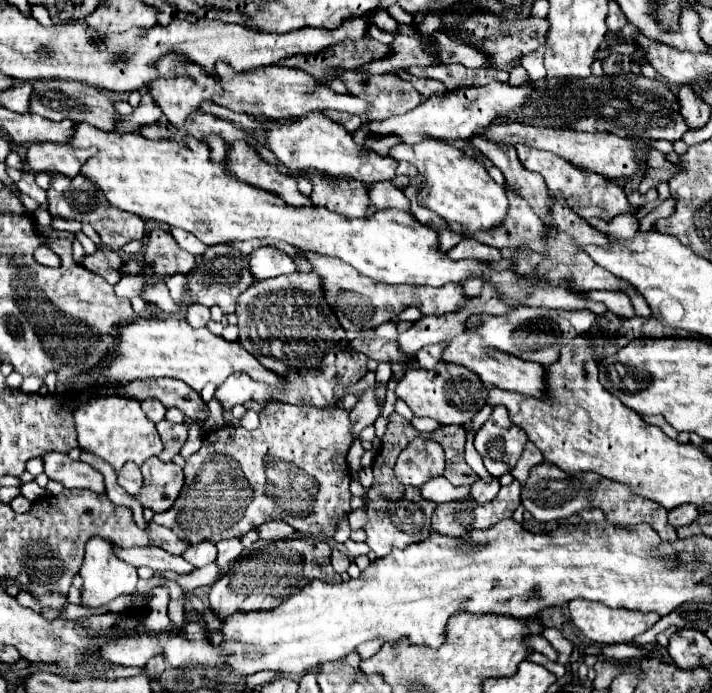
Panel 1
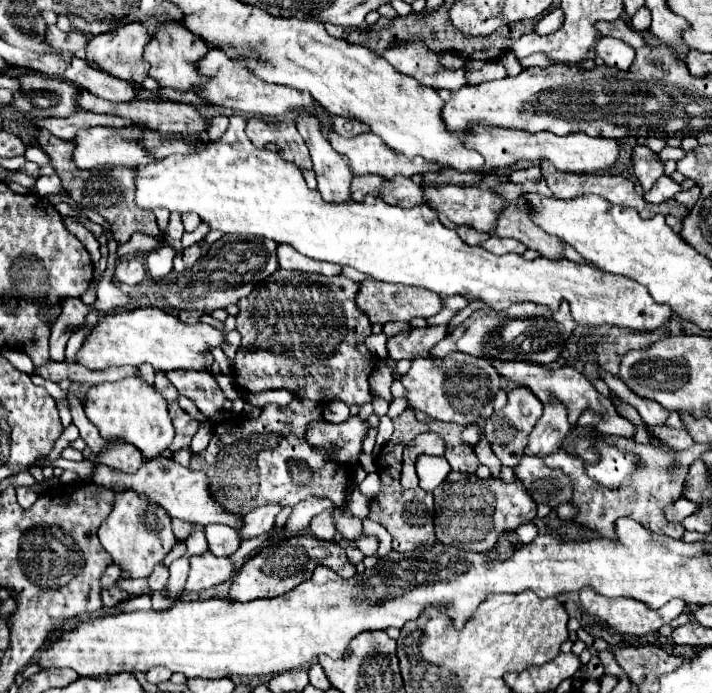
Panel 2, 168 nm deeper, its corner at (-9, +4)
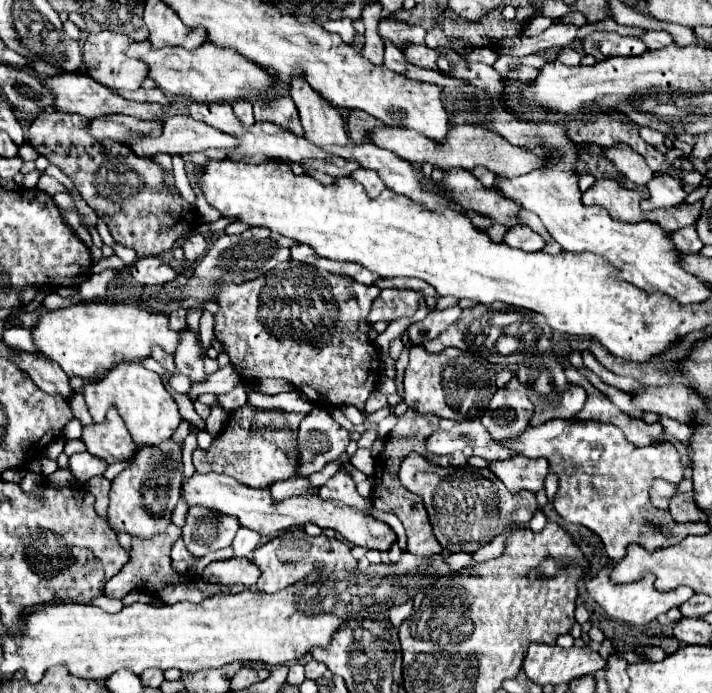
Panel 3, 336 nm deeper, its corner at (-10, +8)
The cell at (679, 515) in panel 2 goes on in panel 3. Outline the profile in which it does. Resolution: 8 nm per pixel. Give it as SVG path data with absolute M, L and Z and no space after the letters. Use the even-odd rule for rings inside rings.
M658 480L658 484L654 484L654 492L650 492L650 500L654 500L654 506L660 510L668 510L670 498L676 494L676 484L666 484L662 480Z

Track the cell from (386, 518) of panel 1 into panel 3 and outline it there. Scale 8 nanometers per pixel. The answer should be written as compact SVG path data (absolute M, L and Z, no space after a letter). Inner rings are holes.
M408 410L404 416L398 416L398 424L402 430L398 430L398 434L390 434L386 438L384 450L382 454L376 458L376 486L374 486L374 494L372 494L372 508L380 510L380 512L392 512L400 518L400 522L406 528L406 536L408 536L408 550L412 554L418 556L430 556L434 552L442 552L442 546L438 544L438 540L432 534L432 526L428 520L428 512L424 508L424 502L418 494L412 494L410 490L402 488L398 482L398 468L400 462L414 452L414 448L426 448L426 440L432 436L432 432L438 430L440 420L436 416L430 414L418 414L414 410ZM410 428L418 428L418 430L410 430Z

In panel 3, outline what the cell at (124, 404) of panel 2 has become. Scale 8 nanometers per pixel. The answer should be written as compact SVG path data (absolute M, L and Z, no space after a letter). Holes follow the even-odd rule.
M118 364L118 368L112 368L102 380L86 384L82 394L96 424L104 422L106 412L110 408L116 408L124 418L132 440L138 446L158 446L162 440L168 440L182 422L178 406L168 394L168 390L162 386L160 376L156 372L146 370L142 364Z

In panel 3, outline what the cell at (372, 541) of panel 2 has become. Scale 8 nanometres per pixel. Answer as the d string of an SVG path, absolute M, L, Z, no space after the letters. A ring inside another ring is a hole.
M194 472L190 478L182 480L182 496L188 506L204 506L216 514L236 516L240 526L254 530L260 536L274 536L278 530L284 530L290 526L302 526L306 522L314 522L322 528L336 530L340 536L350 540L354 546L388 550L390 544L396 540L396 534L388 524L384 524L368 514L362 514L342 502L330 502L330 500L322 500L312 494L302 494L302 496L296 496L296 498L276 504L274 500L270 500L268 488L254 490L254 488L248 488L248 486L236 482L234 478L230 478L226 474Z

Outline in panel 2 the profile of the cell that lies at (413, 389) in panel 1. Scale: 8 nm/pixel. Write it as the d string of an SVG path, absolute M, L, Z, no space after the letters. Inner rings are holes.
M451 352L449 356L441 358L417 358L405 376L401 376L401 384L407 390L407 402L413 410L427 414L433 420L441 422L455 422L455 424L475 424L479 418L491 418L493 414L493 400L499 386L501 376L489 364L489 360L475 358L463 352ZM427 378L433 378L429 384ZM425 404L425 408L423 408Z

